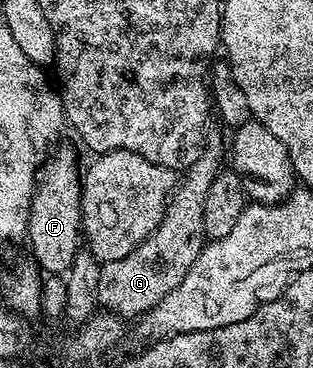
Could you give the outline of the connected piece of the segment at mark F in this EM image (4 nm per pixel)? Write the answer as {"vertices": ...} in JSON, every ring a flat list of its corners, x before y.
{"vertices":[[58,148,44,161,38,173,39,183,32,196,32,214,28,219,26,237,27,243,32,243,32,252,37,260,35,263,48,274,67,273,69,266,74,262,74,254,82,244,80,218,82,168,76,165,74,149]]}

